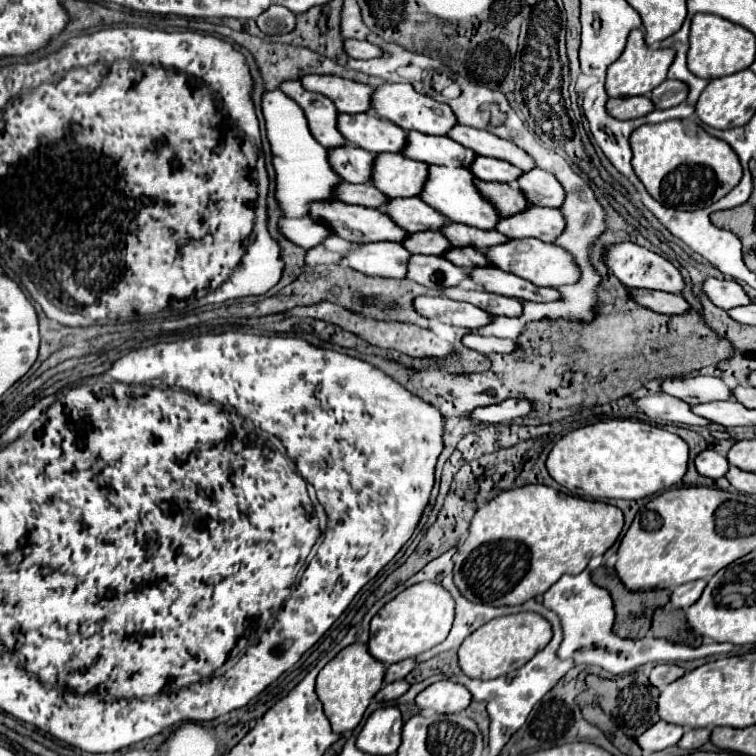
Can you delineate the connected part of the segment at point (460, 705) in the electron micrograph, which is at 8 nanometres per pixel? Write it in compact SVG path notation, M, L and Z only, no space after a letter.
M441 680L441 682L427 686L415 698L415 702L421 710L431 708L431 710L441 712L441 714L451 714L451 712L465 710L469 706L471 692L463 684L457 684L451 680Z

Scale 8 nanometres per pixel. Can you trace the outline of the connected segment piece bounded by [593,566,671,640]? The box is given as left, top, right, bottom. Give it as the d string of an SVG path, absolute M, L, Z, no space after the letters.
M605 566L593 572L593 580L607 588L613 602L615 602L615 624L613 632L621 638L637 640L643 638L651 628L653 612L659 606L665 606L671 598L671 590L651 590L651 592L631 592L627 590L621 580L609 572Z

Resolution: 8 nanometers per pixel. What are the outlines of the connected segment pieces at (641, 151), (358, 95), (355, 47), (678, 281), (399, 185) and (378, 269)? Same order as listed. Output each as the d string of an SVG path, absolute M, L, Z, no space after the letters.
M695 120L643 124L631 134L633 170L647 192L675 210L697 210L727 196L741 182L741 164L723 140L705 132Z
M305 76L301 78L301 84L309 92L319 92L327 96L339 112L369 112L373 110L373 104L369 104L369 96L373 94L373 88L361 82L345 80L339 76Z
M345 40L345 52L351 56L351 58L359 58L359 60L365 60L365 58L377 58L377 56L385 56L385 50L367 42L367 40Z
M625 242L625 244L617 244L611 246L607 250L607 266L613 270L613 274L627 284L629 288L645 288L645 290L661 290L661 292L669 292L669 294L681 294L685 288L685 280L681 276L681 272L663 256L641 248L633 242Z
M379 154L373 166L373 186L389 198L419 196L429 178L425 162L409 160L403 154Z
M373 242L373 244L363 244L359 246L359 250L351 252L347 256L347 262L351 268L357 268L359 272L369 276L405 278L409 256L411 252L405 252L401 244Z

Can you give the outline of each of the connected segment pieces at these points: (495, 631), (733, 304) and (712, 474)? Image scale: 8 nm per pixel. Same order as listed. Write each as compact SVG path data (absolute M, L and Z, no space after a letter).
M519 612L495 618L465 638L459 648L459 666L469 678L489 680L509 674L527 664L539 650L543 650L553 638L551 632L551 624L537 612Z
M705 278L703 290L713 300L713 304L719 306L719 308L723 308L723 310L737 308L739 304L751 304L753 302L749 298L749 294L741 288L741 284L737 284L735 280Z
M705 450L705 452L701 452L701 454L697 456L697 460L695 460L695 466L697 466L699 474L709 476L709 478L713 478L713 480L725 476L725 472L729 470L727 458L721 456L721 454L715 452L715 450Z

